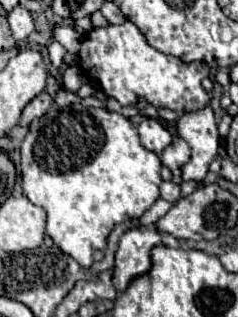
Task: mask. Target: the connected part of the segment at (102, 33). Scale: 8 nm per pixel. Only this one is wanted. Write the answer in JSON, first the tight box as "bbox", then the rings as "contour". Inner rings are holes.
{"bbox":[79,21,209,113],"contour":[[[125,21],[121,25],[93,27],[79,49],[79,65],[91,77],[97,79],[99,87],[121,105],[135,105],[137,97],[145,97],[155,107],[165,107],[177,113],[203,109],[209,105],[209,95],[201,87],[201,79],[209,77],[209,67],[201,61],[185,63],[179,57],[165,55],[155,47],[147,45],[139,29]]]}

